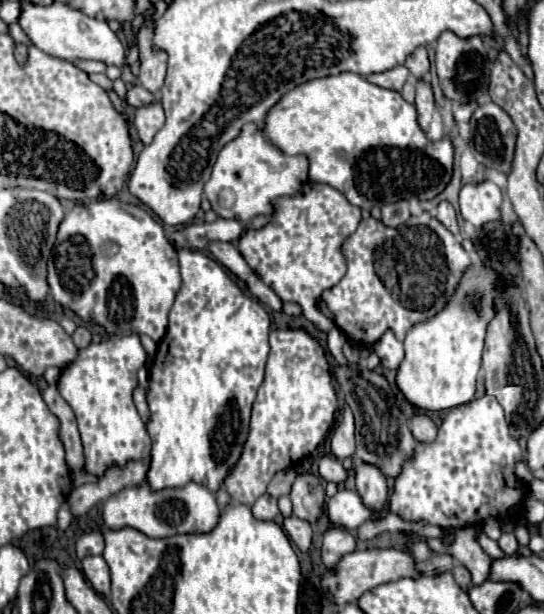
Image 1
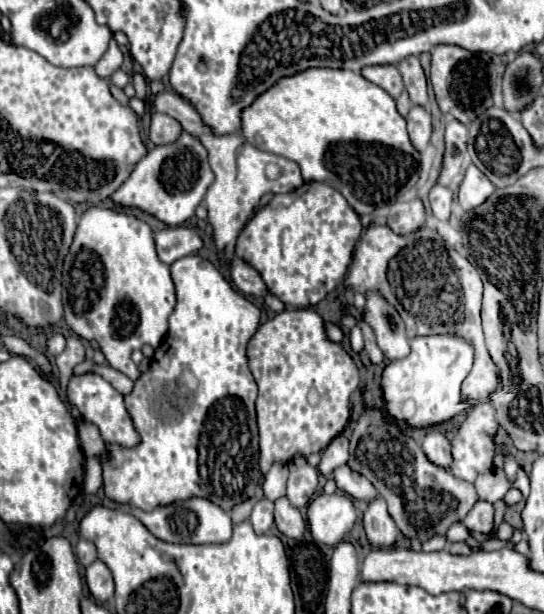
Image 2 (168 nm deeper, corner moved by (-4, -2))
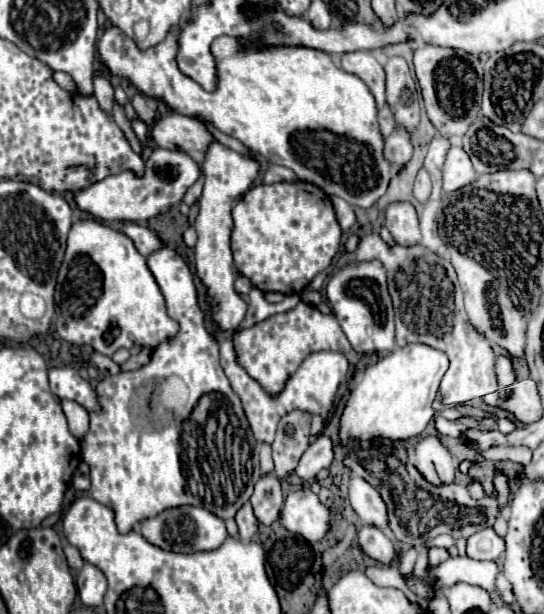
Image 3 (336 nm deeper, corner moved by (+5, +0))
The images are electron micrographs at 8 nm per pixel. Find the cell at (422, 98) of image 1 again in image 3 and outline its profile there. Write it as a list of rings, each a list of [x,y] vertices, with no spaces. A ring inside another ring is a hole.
[[[396,127],[392,131],[390,137],[386,137],[386,143],[384,143],[384,149],[386,149],[386,157],[390,157],[392,165],[394,167],[402,167],[404,163],[410,161],[412,157],[412,139],[410,139],[410,133],[404,129],[404,127]]]

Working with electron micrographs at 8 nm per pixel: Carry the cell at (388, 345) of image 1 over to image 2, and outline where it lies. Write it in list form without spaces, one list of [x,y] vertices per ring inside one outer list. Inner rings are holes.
[[[367,291],[365,307],[359,311],[365,323],[371,323],[375,341],[389,361],[409,355],[409,339],[405,337],[405,325],[387,299],[379,291]]]

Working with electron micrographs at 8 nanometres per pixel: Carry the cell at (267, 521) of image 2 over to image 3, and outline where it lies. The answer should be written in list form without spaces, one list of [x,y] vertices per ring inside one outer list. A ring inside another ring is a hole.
[[[246,503],[246,505],[242,505],[238,509],[236,523],[238,523],[238,531],[240,531],[240,539],[242,541],[250,541],[258,533],[258,525],[260,523],[258,523],[258,519],[256,519],[250,503]]]

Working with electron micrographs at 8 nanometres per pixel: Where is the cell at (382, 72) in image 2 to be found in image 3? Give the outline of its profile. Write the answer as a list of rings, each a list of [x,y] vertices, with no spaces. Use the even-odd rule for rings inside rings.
[[[358,51],[358,53],[346,53],[346,57],[342,57],[342,69],[348,73],[358,75],[372,91],[372,95],[376,97],[378,107],[386,105],[386,77],[384,77],[384,69],[378,63],[378,59],[368,53],[368,51]]]

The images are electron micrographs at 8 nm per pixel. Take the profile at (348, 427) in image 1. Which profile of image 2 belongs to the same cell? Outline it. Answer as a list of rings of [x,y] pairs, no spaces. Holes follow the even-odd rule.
[[[337,435],[327,449],[321,453],[319,461],[319,473],[321,475],[331,475],[337,467],[345,465],[349,459],[349,441],[345,435]]]

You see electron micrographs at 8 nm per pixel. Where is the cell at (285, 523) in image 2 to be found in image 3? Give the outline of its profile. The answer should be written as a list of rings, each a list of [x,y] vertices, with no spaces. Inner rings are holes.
[[[274,475],[262,477],[254,487],[250,503],[254,505],[254,515],[262,525],[272,525],[274,521],[278,521],[280,509],[284,505],[280,481]]]

